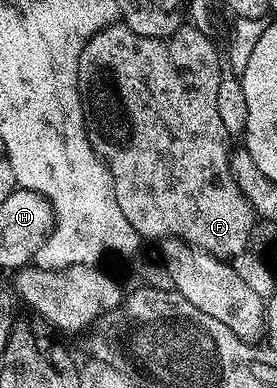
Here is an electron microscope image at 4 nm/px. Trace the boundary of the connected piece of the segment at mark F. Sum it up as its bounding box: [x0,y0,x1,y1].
[79,23,257,259]

